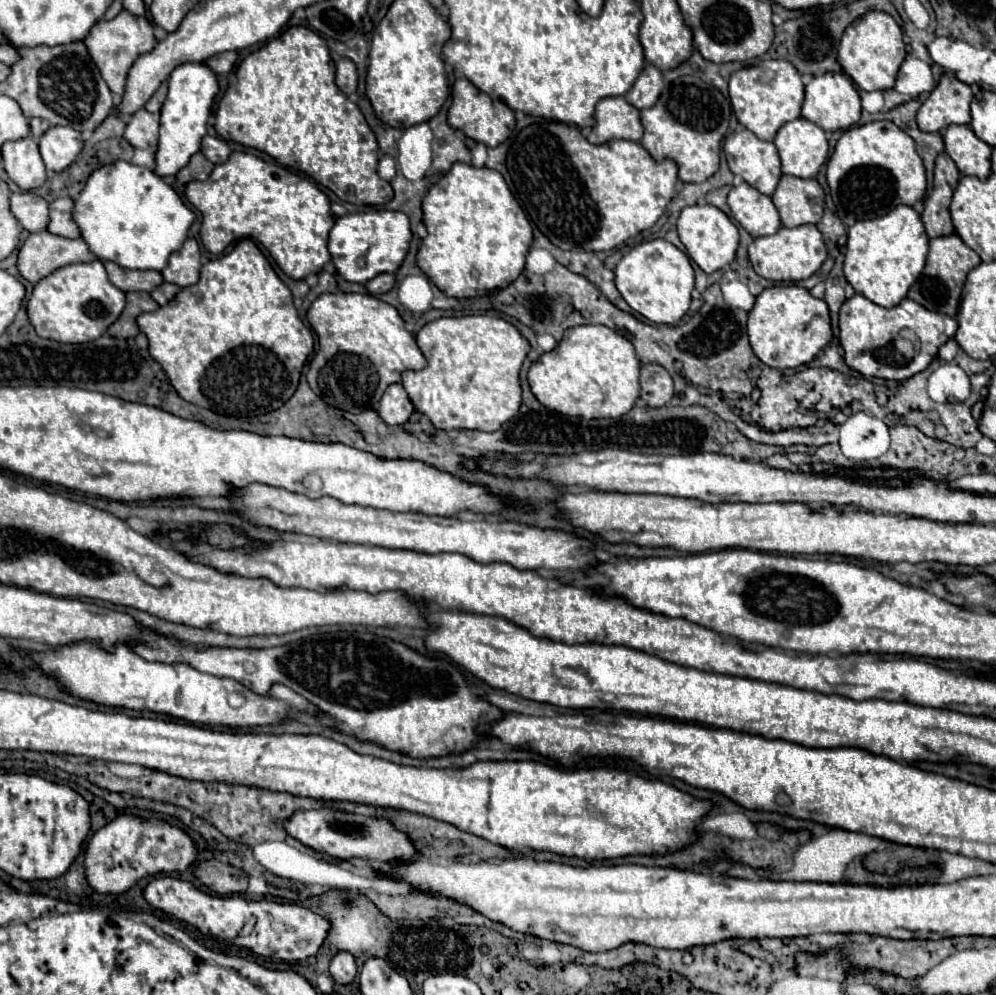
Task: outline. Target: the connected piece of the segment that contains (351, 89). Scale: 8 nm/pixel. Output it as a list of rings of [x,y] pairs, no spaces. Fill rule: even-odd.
[[[336,58],[336,84],[346,96],[352,96],[356,92],[358,74],[356,74],[356,66],[352,60]]]

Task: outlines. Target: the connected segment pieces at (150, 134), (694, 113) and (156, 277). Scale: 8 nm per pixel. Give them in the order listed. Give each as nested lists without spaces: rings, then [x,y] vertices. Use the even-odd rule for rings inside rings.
[[[142,108],[126,124],[124,138],[134,148],[144,148],[144,150],[156,152],[156,148],[158,148],[158,126],[160,126],[160,116],[150,114],[148,110]]]
[[[680,76],[670,82],[660,100],[652,108],[644,108],[642,146],[654,156],[654,160],[670,158],[678,164],[678,178],[682,182],[704,182],[716,170],[720,162],[720,144],[730,124],[730,102],[722,92],[698,76]]]
[[[104,262],[104,266],[110,282],[114,282],[114,286],[118,286],[124,292],[130,292],[130,290],[150,292],[164,282],[162,274],[156,270],[126,270],[116,262]]]

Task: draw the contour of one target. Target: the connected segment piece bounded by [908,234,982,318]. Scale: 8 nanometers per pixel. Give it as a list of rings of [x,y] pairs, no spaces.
[[[950,234],[950,236],[940,236],[940,238],[932,238],[930,240],[930,252],[926,258],[926,268],[922,272],[922,276],[914,282],[914,286],[908,292],[908,298],[922,304],[928,310],[934,312],[942,312],[948,316],[956,316],[958,306],[960,306],[960,298],[962,298],[962,286],[964,280],[968,276],[968,272],[972,268],[976,268],[980,264],[980,256],[968,248],[958,234]]]

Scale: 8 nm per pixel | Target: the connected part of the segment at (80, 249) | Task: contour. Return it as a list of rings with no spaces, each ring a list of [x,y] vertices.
[[[44,230],[30,234],[22,244],[18,254],[18,270],[28,282],[36,284],[62,266],[76,262],[92,262],[96,258],[98,256],[90,254],[82,238],[70,240]]]

